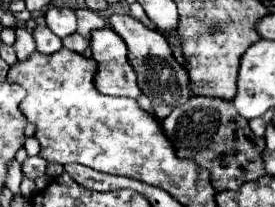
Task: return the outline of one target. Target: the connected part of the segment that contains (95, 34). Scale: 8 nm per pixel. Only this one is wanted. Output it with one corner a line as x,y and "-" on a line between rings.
110,27
94,29
90,37
92,57
98,63
96,89
114,97
138,99
140,87
136,73
126,59
126,45
116,31

